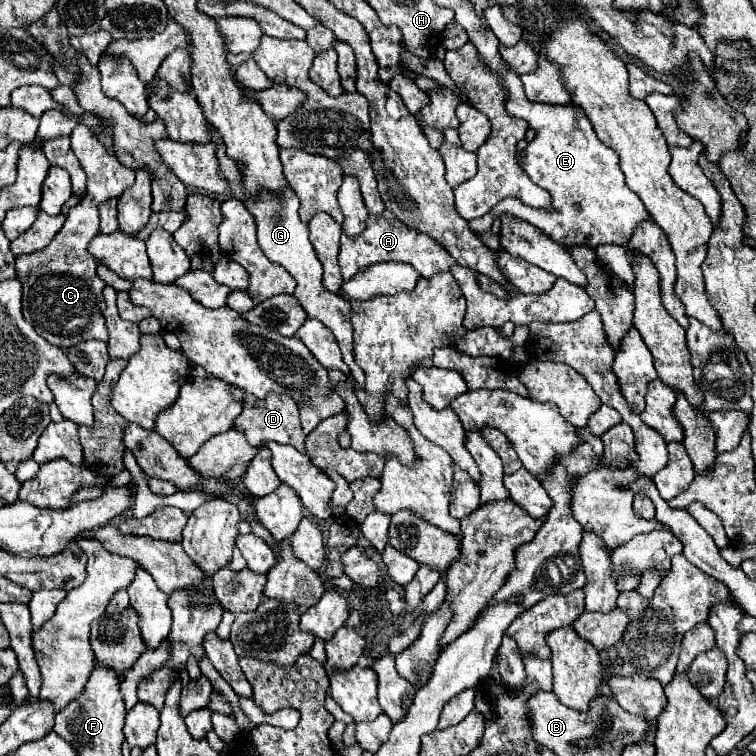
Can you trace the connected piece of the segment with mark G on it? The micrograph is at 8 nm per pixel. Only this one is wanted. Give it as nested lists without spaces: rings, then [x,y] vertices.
[[[209,124],[209,136],[211,142],[217,144],[217,160],[219,160],[219,172],[221,176],[227,180],[227,190],[229,196],[235,196],[239,200],[243,200],[249,208],[249,212],[253,214],[255,222],[257,222],[257,242],[263,250],[263,254],[283,266],[295,280],[297,280],[297,288],[293,292],[293,296],[301,302],[303,310],[307,312],[309,318],[317,318],[319,322],[323,322],[329,332],[335,336],[341,354],[343,354],[343,362],[349,366],[351,376],[355,378],[355,382],[359,386],[365,386],[365,372],[359,368],[359,364],[355,362],[353,356],[353,326],[351,326],[351,304],[345,298],[339,298],[337,294],[325,292],[323,290],[323,264],[315,254],[315,248],[309,240],[309,230],[307,224],[299,218],[299,200],[297,194],[293,192],[293,188],[287,184],[283,190],[257,190],[257,194],[247,194],[245,186],[243,186],[243,174],[241,174],[241,164],[237,164],[237,160],[229,158],[225,152],[225,144],[221,140],[221,134]]]

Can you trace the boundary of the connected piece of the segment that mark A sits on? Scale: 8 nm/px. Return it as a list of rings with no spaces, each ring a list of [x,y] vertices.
[[[383,212],[381,216],[369,214],[365,232],[361,236],[357,236],[355,240],[341,236],[339,266],[341,266],[343,280],[353,278],[361,268],[367,268],[367,266],[379,264],[379,262],[403,262],[403,264],[411,264],[423,278],[431,278],[433,274],[449,270],[455,264],[455,260],[449,256],[449,252],[445,248],[441,248],[433,238],[407,228],[403,222],[399,222],[389,212]]]

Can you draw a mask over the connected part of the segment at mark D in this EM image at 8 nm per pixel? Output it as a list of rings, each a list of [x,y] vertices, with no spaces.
[[[245,394],[243,412],[235,420],[235,428],[245,430],[247,440],[253,446],[261,446],[261,444],[273,440],[273,442],[279,442],[279,444],[291,444],[299,452],[305,452],[305,444],[303,444],[305,442],[305,434],[303,434],[301,422],[299,422],[299,408],[297,408],[297,404],[289,396],[269,394],[267,398],[259,400],[259,398],[251,396],[251,394]]]

